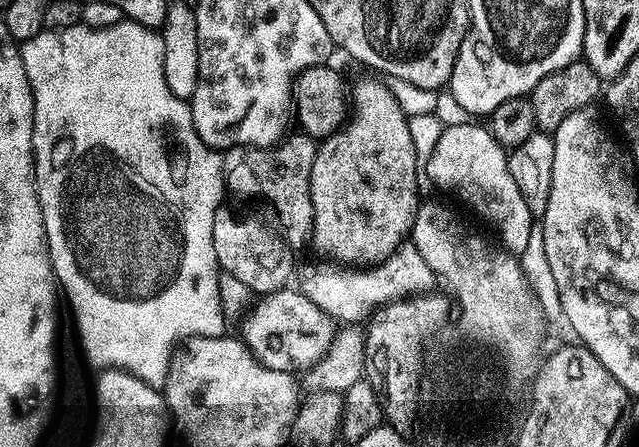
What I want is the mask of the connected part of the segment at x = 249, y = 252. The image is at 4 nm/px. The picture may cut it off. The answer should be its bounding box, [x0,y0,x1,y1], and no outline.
[213,203,297,295]

